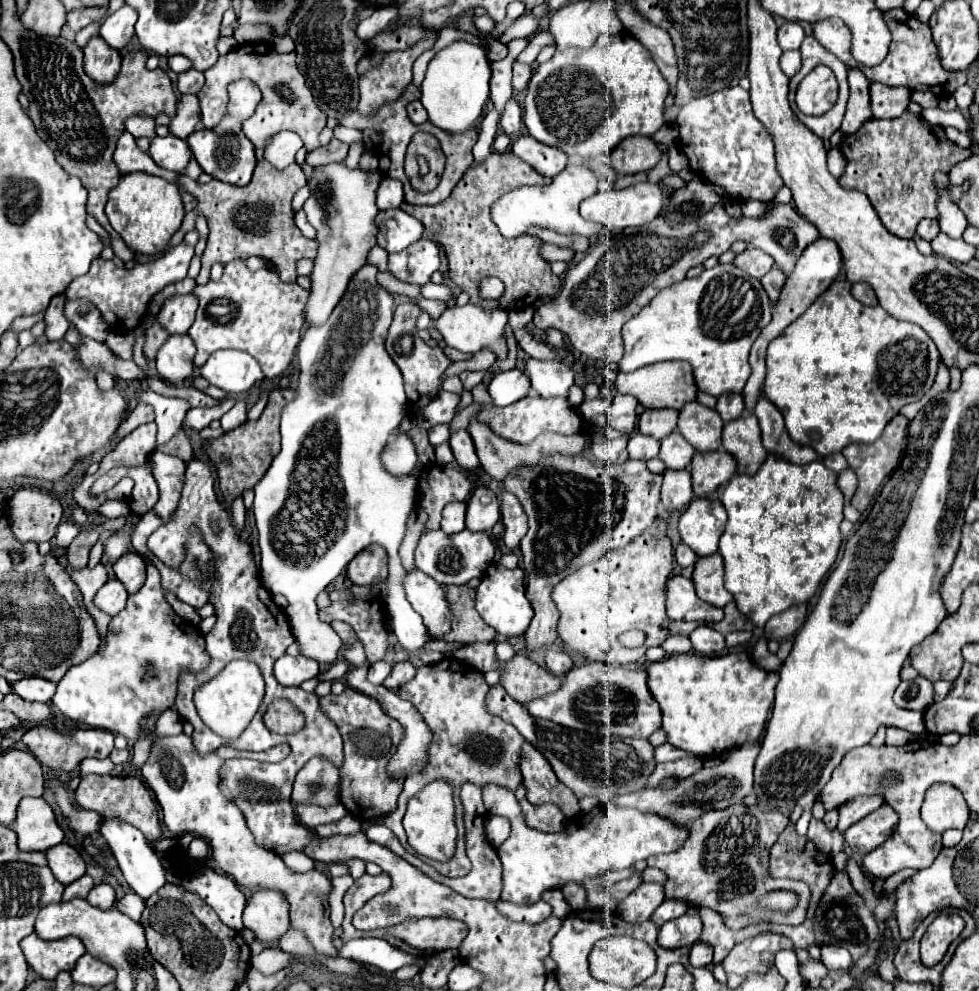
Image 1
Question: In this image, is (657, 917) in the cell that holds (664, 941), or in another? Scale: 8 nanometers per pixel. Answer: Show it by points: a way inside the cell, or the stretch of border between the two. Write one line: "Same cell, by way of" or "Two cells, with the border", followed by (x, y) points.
Two cells, with the border (659, 927), (662, 927), (662, 924), (665, 924), (668, 920), (673, 920), (674, 918), (687, 914), (688, 912), (695, 913), (697, 911)

